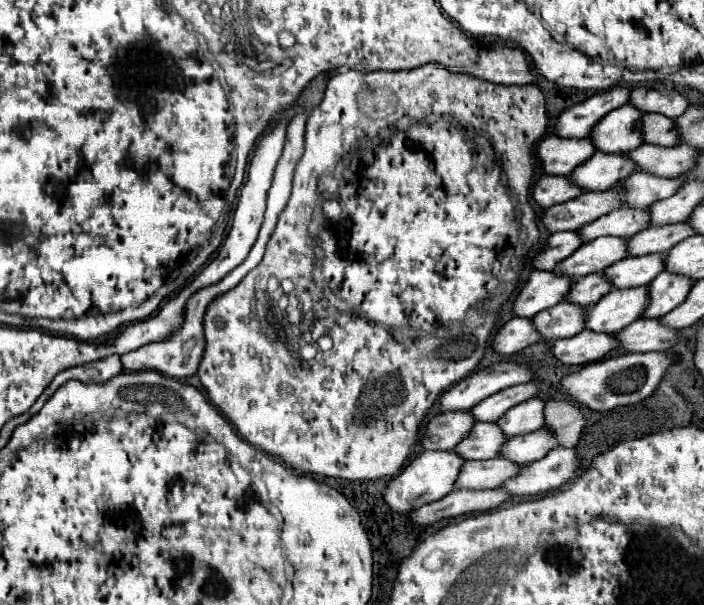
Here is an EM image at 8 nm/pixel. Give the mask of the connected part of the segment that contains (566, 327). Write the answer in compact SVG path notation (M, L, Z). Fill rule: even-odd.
M560 301L556 307L534 315L532 323L544 341L574 337L584 329L584 309L576 309L576 305L564 305L564 301Z

